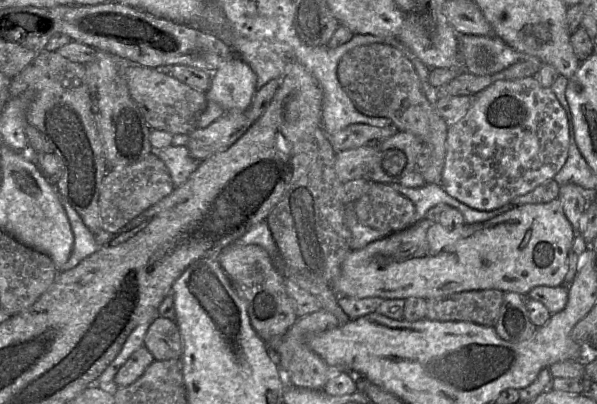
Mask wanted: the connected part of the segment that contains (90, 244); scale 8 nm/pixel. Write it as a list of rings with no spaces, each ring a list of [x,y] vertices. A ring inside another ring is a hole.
[[[61,198],[62,205],[69,219],[74,236],[71,255],[60,271],[69,270],[77,266],[81,261],[95,253],[103,245],[99,243],[95,233],[84,224],[76,210]]]

